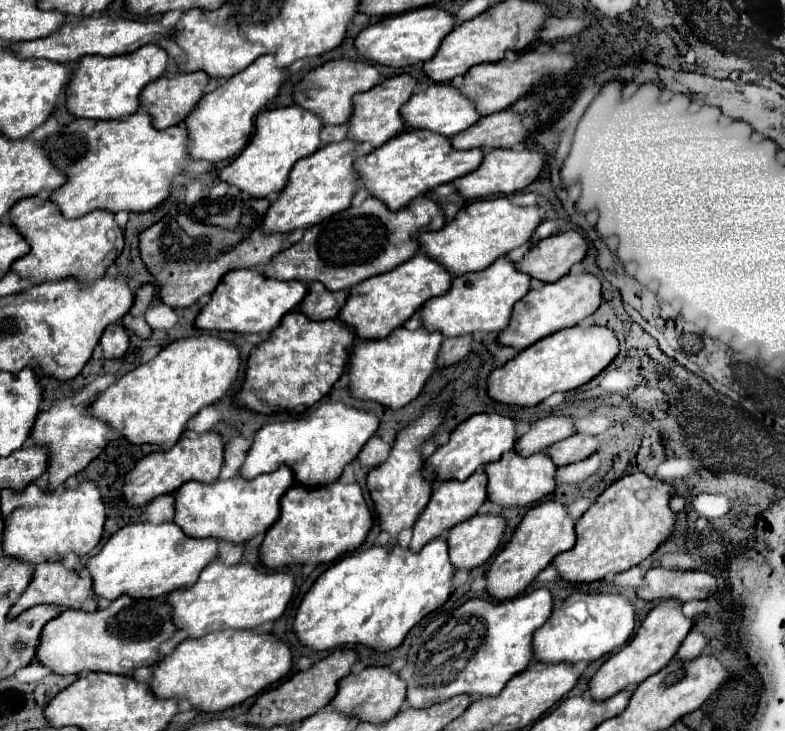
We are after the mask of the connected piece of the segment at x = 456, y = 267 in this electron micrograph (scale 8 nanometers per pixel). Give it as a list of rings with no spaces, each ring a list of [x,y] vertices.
[[[506,197],[474,201],[460,209],[454,221],[446,223],[438,231],[426,231],[416,235],[416,243],[420,245],[420,253],[432,257],[440,263],[452,277],[462,273],[482,271],[492,265],[498,257],[504,257],[508,251],[526,243],[542,221],[538,207],[516,207]]]

